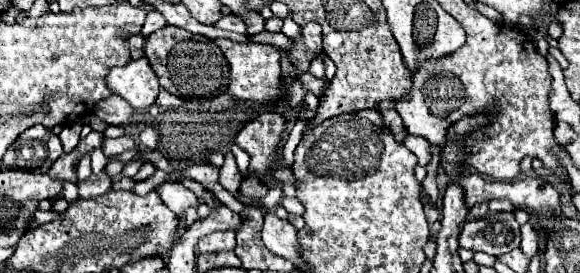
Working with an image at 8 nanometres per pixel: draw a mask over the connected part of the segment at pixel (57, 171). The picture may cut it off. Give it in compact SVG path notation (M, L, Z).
M75 148L69 154L63 153L53 163L48 174L52 178L59 178L63 181L70 181L78 185L80 181L77 178L77 169L74 166L77 154L78 154L77 148Z

